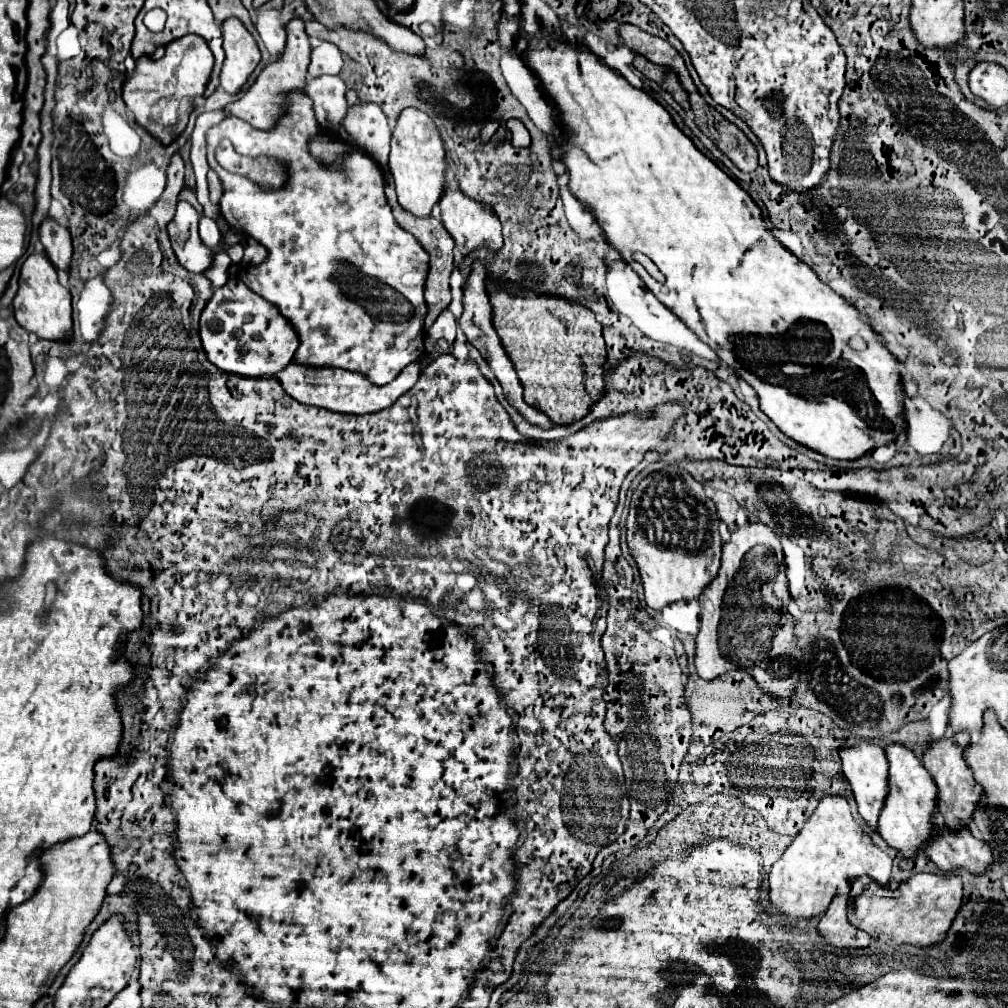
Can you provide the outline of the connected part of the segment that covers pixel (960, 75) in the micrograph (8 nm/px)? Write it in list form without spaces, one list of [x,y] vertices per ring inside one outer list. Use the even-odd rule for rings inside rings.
[[[956,61],[956,81],[960,83],[960,89],[962,89],[962,93],[970,99],[970,101],[974,101],[974,103],[978,103],[980,107],[988,107],[982,99],[976,99],[976,97],[972,97],[970,95],[970,91],[968,91],[968,71],[974,67],[974,61]]]

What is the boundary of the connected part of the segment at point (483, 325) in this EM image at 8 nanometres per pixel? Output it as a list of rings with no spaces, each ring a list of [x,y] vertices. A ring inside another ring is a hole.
[[[476,259],[476,261],[472,263],[472,273],[466,277],[466,283],[464,283],[464,295],[462,295],[464,313],[462,313],[462,317],[458,319],[458,325],[460,325],[460,329],[464,331],[466,339],[482,353],[482,357],[486,359],[486,363],[492,367],[496,379],[500,381],[500,385],[502,385],[502,389],[504,389],[504,395],[506,395],[508,403],[510,403],[512,407],[516,407],[530,423],[536,423],[538,427],[552,427],[552,421],[548,419],[548,415],[544,415],[544,413],[542,413],[540,409],[536,409],[536,407],[530,407],[530,405],[524,401],[524,397],[522,397],[524,387],[522,387],[522,383],[520,383],[518,375],[516,375],[516,369],[514,369],[510,357],[506,355],[506,351],[504,351],[504,347],[502,347],[502,343],[500,343],[500,337],[496,335],[494,325],[492,325],[492,307],[490,307],[488,297],[486,297],[486,291],[484,291],[484,279],[486,279],[484,265],[482,265],[482,261]]]

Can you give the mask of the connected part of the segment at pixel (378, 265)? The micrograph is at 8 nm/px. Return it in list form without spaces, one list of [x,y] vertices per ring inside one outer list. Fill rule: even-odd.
[[[292,91],[292,95],[288,95],[288,105],[286,105],[286,107],[288,107],[288,109],[280,115],[280,121],[278,121],[272,129],[268,129],[268,131],[256,129],[256,127],[252,127],[250,123],[246,123],[244,119],[234,117],[234,115],[228,115],[228,117],[224,117],[222,123],[218,123],[216,127],[212,127],[212,129],[208,131],[208,135],[206,135],[206,141],[208,141],[208,163],[210,163],[210,167],[218,173],[218,177],[220,177],[220,181],[222,181],[222,185],[224,185],[224,195],[222,195],[222,199],[220,199],[220,211],[222,211],[222,215],[224,215],[224,219],[228,221],[228,225],[230,225],[234,231],[254,237],[256,241],[260,241],[260,243],[268,249],[268,259],[266,259],[264,263],[254,265],[254,267],[240,267],[238,277],[240,277],[240,279],[246,283],[246,287],[252,289],[256,295],[260,295],[260,297],[266,299],[268,303],[276,305],[278,311],[294,325],[294,329],[296,329],[296,333],[298,333],[298,337],[300,337],[300,347],[298,347],[298,351],[296,351],[296,355],[294,355],[292,361],[296,361],[298,365],[302,363],[302,365],[312,365],[312,367],[340,367],[340,369],[348,369],[348,371],[358,371],[358,373],[368,375],[368,379],[370,379],[372,383],[376,383],[376,385],[386,385],[386,383],[390,383],[408,363],[418,361],[418,359],[422,357],[422,353],[424,353],[424,329],[422,329],[422,325],[424,325],[424,315],[426,315],[426,303],[424,303],[422,293],[424,293],[424,283],[426,283],[426,275],[428,275],[430,255],[420,247],[420,243],[418,243],[412,235],[408,235],[408,231],[404,231],[404,229],[396,223],[396,219],[394,219],[394,215],[392,215],[392,211],[390,211],[390,207],[388,207],[388,203],[386,203],[386,197],[384,197],[384,177],[382,177],[382,171],[380,171],[380,167],[370,159],[370,155],[366,155],[366,153],[360,151],[360,149],[354,149],[354,151],[344,153],[344,155],[342,155],[338,161],[334,161],[332,165],[320,163],[320,161],[310,153],[310,147],[308,147],[308,143],[310,143],[312,139],[316,139],[318,135],[324,135],[324,129],[320,127],[320,123],[318,123],[316,117],[314,117],[312,101],[310,101],[304,93]],[[222,139],[228,139],[240,155],[250,155],[250,157],[268,155],[268,157],[278,159],[278,161],[286,167],[286,183],[284,183],[280,189],[276,189],[276,191],[266,191],[266,189],[262,191],[260,185],[256,185],[252,179],[248,179],[248,177],[244,177],[244,175],[230,173],[230,171],[226,171],[224,167],[220,167],[218,161],[216,161],[216,157],[214,157],[214,151],[216,151],[218,143],[220,143]]]

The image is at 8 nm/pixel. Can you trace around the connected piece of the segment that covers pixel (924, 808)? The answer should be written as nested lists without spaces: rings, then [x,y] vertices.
[[[890,743],[884,747],[888,759],[888,795],[884,799],[884,807],[878,817],[878,833],[884,841],[900,851],[904,857],[912,857],[932,835],[934,819],[932,813],[936,811],[936,797],[938,789],[930,773],[922,767],[920,759],[902,743]]]

